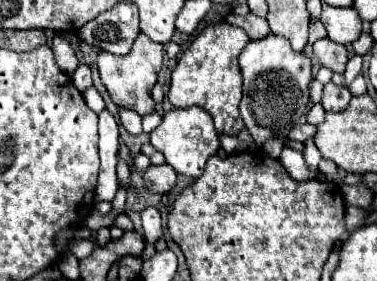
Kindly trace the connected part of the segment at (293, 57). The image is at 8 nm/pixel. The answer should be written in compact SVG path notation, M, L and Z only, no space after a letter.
M269 35L261 41L249 41L239 55L239 67L243 75L241 117L257 147L273 137L287 139L289 129L293 129L307 113L309 83L313 79L311 65L311 59L293 51L289 41L277 35Z

